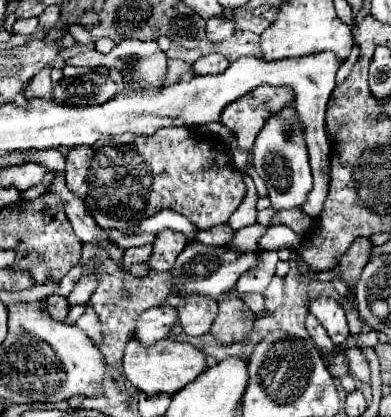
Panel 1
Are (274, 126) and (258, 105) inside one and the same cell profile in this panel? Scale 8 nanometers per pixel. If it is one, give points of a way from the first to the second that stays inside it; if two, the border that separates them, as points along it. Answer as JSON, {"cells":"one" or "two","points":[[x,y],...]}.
{"cells":"two","points":[[250,158],[252,157],[254,142],[261,125],[272,114],[292,105]]}

